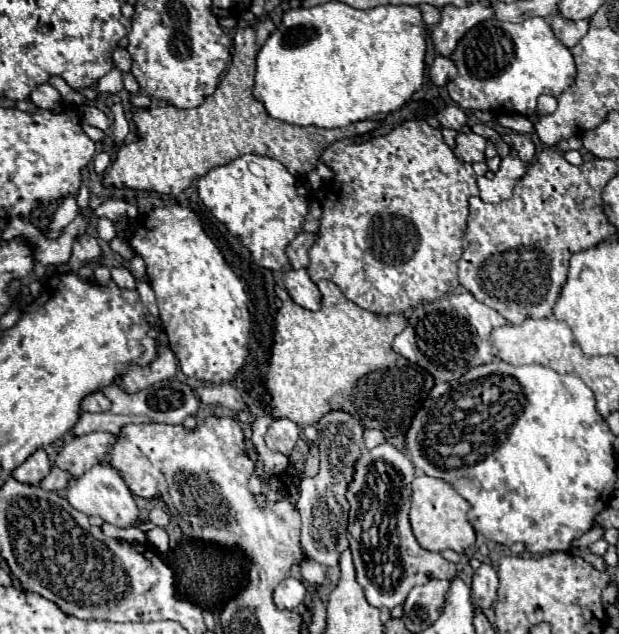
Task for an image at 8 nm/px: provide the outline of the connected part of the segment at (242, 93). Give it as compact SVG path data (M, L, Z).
M269 18L255 27L239 27L233 39L231 65L219 83L217 91L195 109L175 109L171 105L153 105L139 109L133 115L137 127L137 139L123 145L107 171L105 187L127 187L135 191L157 191L167 195L179 195L211 167L219 167L237 159L239 155L253 153L271 157L287 167L295 177L313 171L319 163L321 151L333 141L363 135L377 127L377 121L359 121L343 129L319 129L319 127L291 127L271 119L259 101L253 99L251 87L255 77L255 55L263 47L269 32L276 29Z

